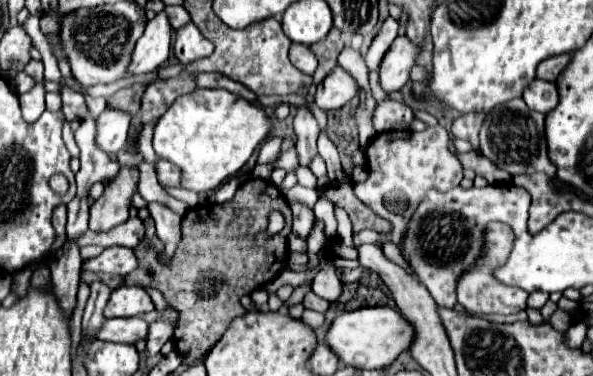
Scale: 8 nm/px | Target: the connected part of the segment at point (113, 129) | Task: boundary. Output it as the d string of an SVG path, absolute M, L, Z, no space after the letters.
M106 108L98 116L96 144L106 154L116 154L118 150L122 150L126 146L130 120L132 120L132 116L128 116L128 112L120 112L118 108Z

